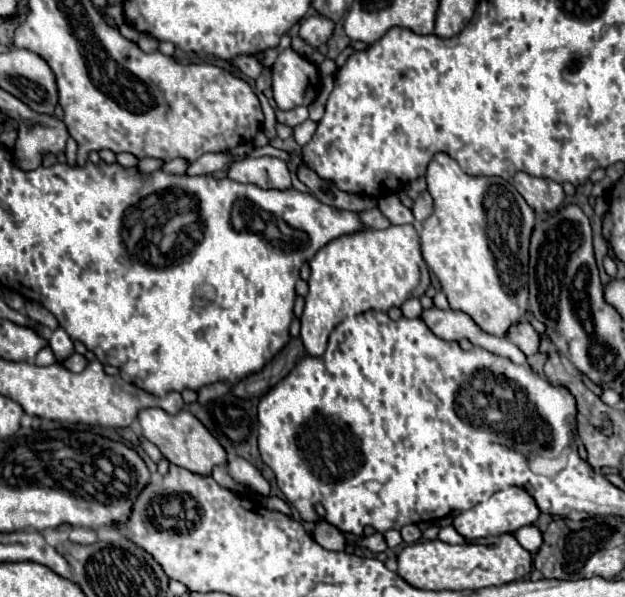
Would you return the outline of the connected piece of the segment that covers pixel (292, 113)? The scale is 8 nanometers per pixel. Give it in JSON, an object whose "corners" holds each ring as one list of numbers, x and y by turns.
{"corners":[[302,107,302,113,298,113,298,109,290,109,290,111,276,109,276,119,278,119,278,123,296,127,296,125,300,125,300,123,304,123,308,119,308,109]]}

